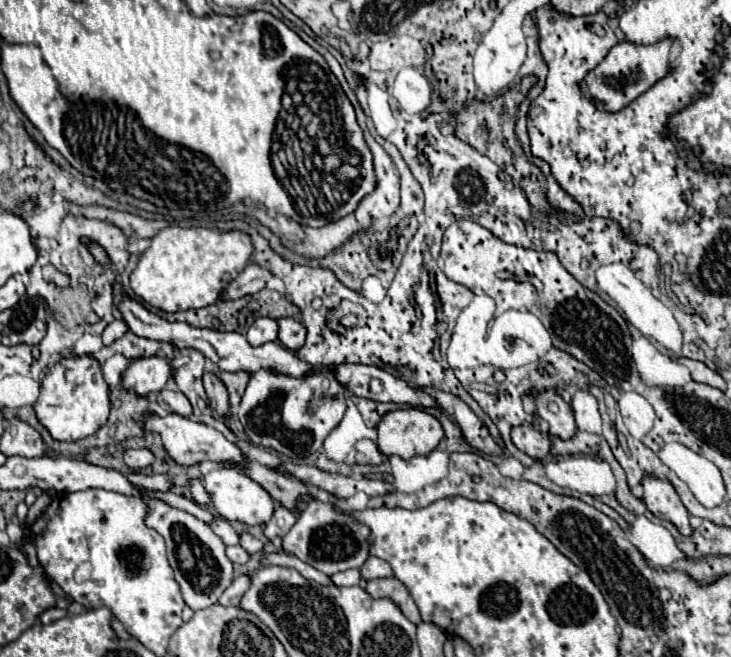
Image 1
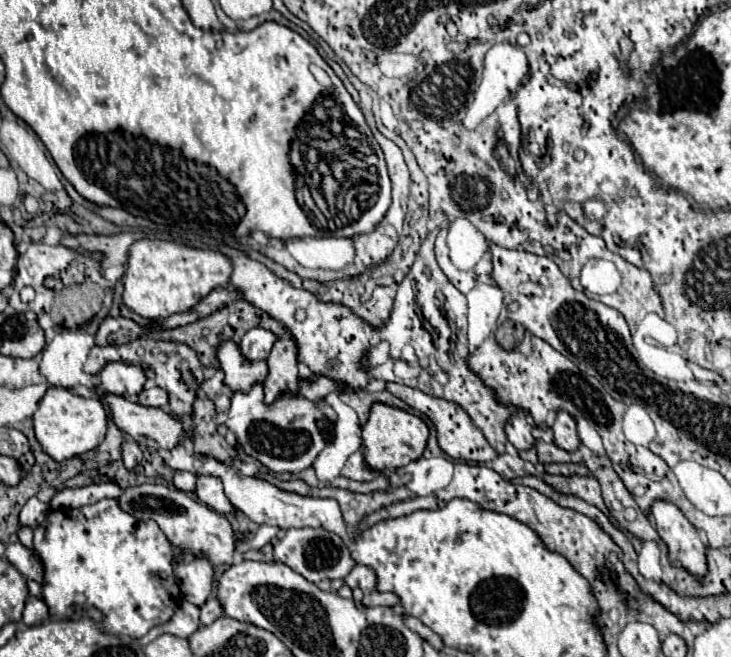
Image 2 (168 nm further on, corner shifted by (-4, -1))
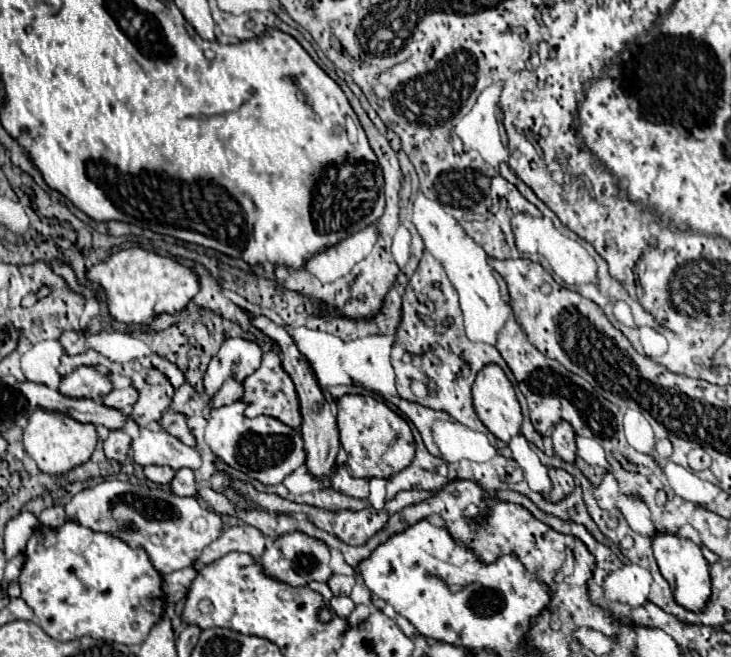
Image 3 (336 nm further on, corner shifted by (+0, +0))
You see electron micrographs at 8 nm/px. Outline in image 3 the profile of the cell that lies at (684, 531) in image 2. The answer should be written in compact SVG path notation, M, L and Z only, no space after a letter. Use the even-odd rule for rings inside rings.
M657 533L653 537L653 551L657 565L661 569L661 575L671 585L675 603L681 605L687 611L701 613L711 597L711 577L709 577L709 563L703 557L701 549L689 541L689 539L677 539L677 535L671 533Z

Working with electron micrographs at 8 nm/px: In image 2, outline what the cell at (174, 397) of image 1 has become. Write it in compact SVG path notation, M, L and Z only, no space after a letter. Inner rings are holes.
M155 386L155 388L143 390L143 392L139 394L139 402L141 402L143 406L161 408L161 406L167 406L167 404L169 404L169 394L167 394L163 388Z

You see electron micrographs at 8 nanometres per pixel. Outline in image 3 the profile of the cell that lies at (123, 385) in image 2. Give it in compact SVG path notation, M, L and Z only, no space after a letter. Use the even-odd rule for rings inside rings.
M77 367L71 375L61 379L57 391L61 391L61 395L73 397L73 399L83 397L83 399L101 401L111 391L111 383L109 383L107 375L97 373L93 367Z

